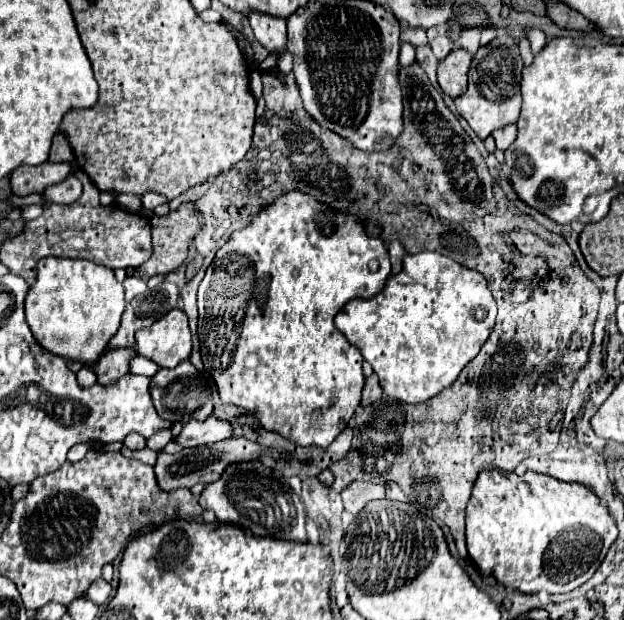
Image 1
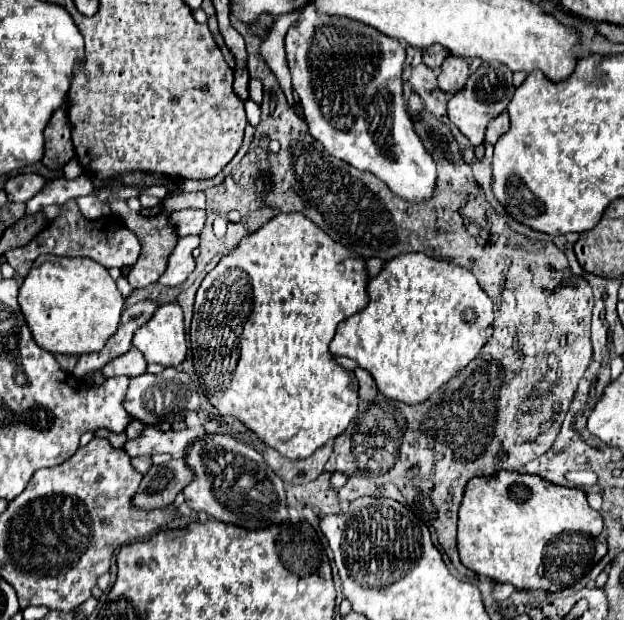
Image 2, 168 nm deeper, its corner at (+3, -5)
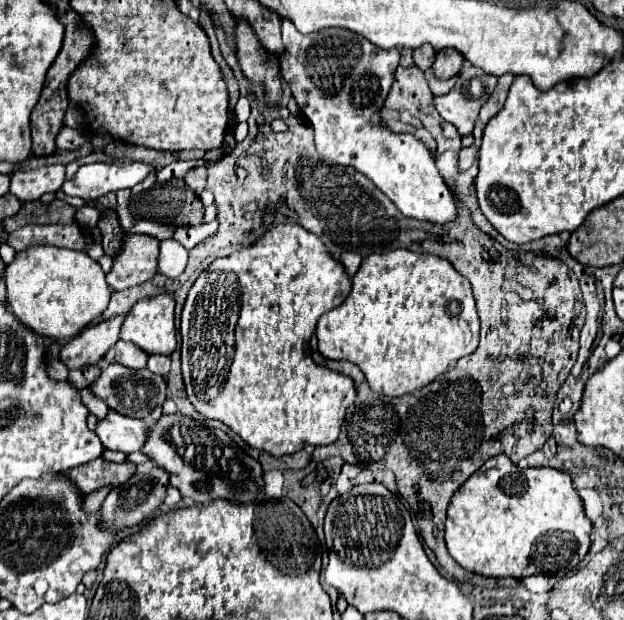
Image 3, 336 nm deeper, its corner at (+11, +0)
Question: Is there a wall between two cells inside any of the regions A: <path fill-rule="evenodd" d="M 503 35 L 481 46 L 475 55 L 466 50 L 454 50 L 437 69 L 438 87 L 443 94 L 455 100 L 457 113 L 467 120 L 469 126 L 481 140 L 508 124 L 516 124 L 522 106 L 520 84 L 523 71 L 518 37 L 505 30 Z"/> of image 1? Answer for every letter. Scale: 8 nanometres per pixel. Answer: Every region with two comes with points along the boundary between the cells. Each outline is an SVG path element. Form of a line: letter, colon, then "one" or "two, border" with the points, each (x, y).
A: two, border (473, 55), (467, 73), (467, 87), (461, 95), (454, 99)

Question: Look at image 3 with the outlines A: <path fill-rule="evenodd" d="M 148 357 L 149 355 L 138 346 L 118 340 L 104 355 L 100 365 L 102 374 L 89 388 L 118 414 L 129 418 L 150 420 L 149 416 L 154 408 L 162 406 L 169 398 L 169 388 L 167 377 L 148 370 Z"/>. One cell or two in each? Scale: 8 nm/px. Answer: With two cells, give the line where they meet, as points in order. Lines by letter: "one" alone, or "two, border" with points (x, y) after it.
A: two, border (102, 364), (114, 362), (133, 369), (146, 367)

